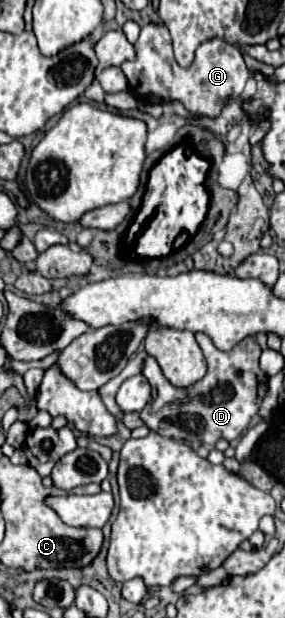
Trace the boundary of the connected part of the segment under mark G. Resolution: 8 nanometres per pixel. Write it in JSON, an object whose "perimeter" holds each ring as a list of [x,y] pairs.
{"perimeter":[[[149,24],[141,28],[135,50],[137,58],[133,62],[121,64],[121,70],[129,82],[129,90],[135,92],[139,100],[153,104],[169,104],[171,100],[179,100],[191,114],[217,116],[229,98],[243,94],[245,82],[251,76],[241,50],[219,38],[203,42],[195,52],[193,64],[189,68],[181,68],[173,56],[169,30],[163,24]]]}

